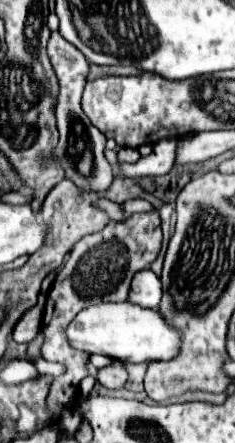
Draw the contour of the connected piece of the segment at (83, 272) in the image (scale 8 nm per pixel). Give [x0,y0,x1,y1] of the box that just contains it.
[42,212,162,424]

